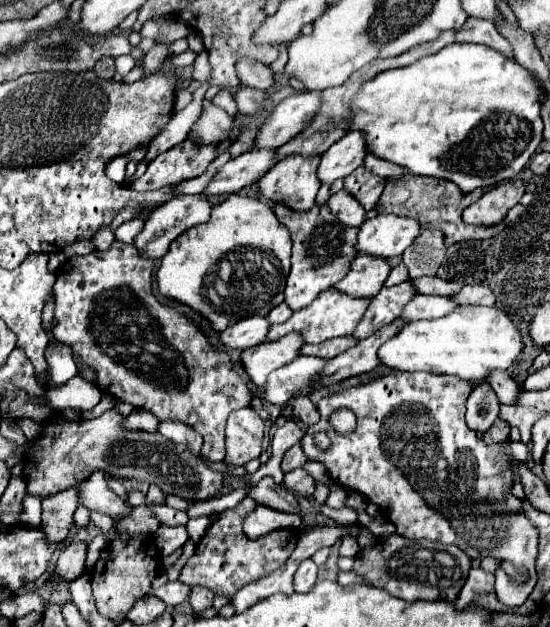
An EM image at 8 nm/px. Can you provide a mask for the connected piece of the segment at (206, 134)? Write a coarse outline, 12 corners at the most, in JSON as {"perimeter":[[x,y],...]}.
{"perimeter":[[206,101],[192,137],[206,145],[228,139],[226,113]]}

